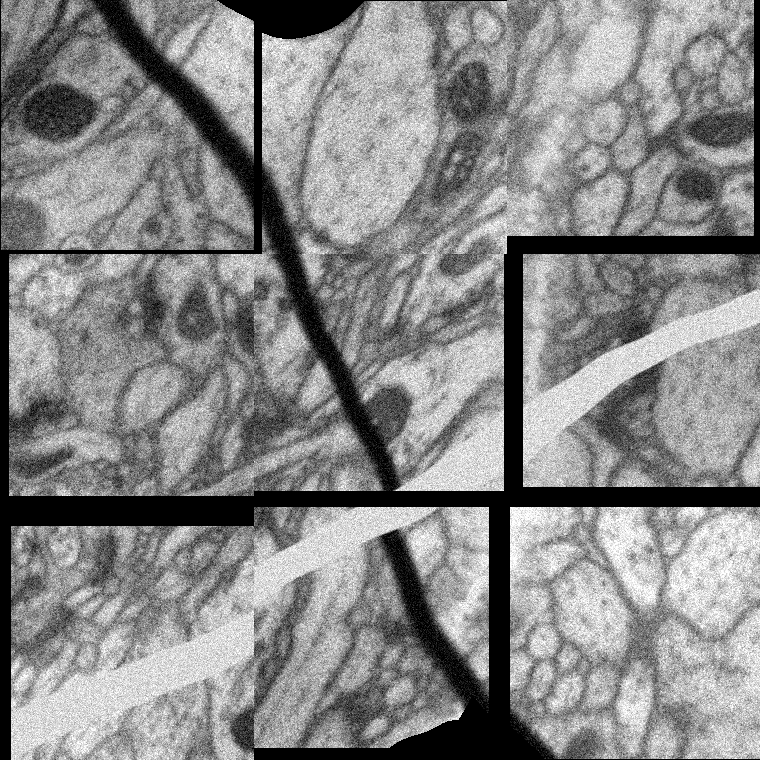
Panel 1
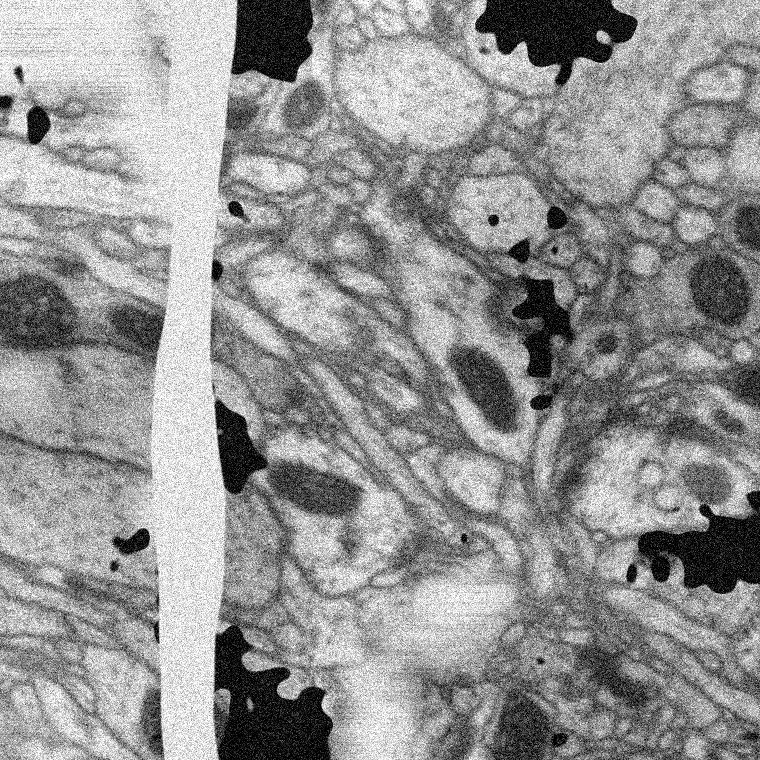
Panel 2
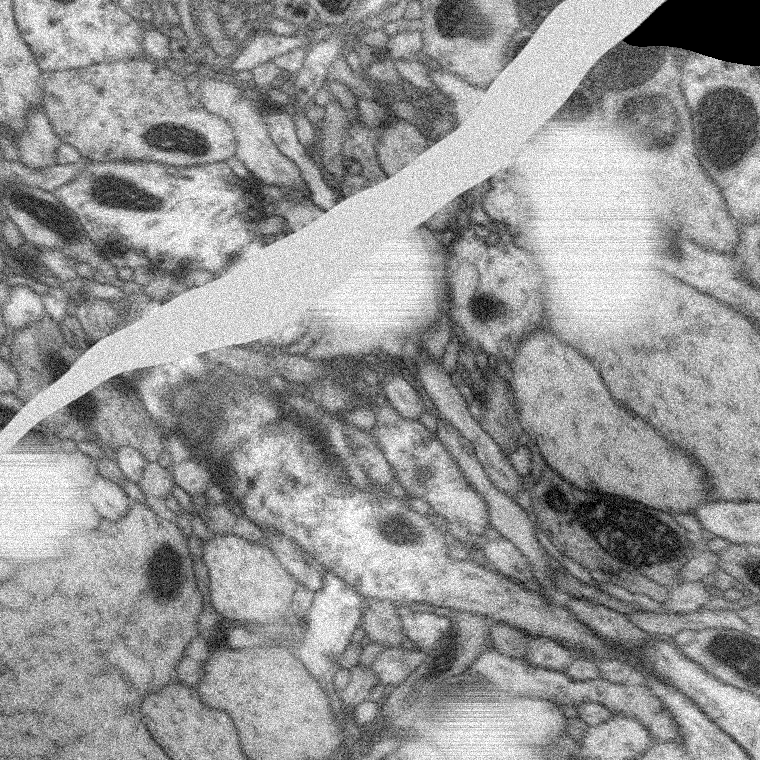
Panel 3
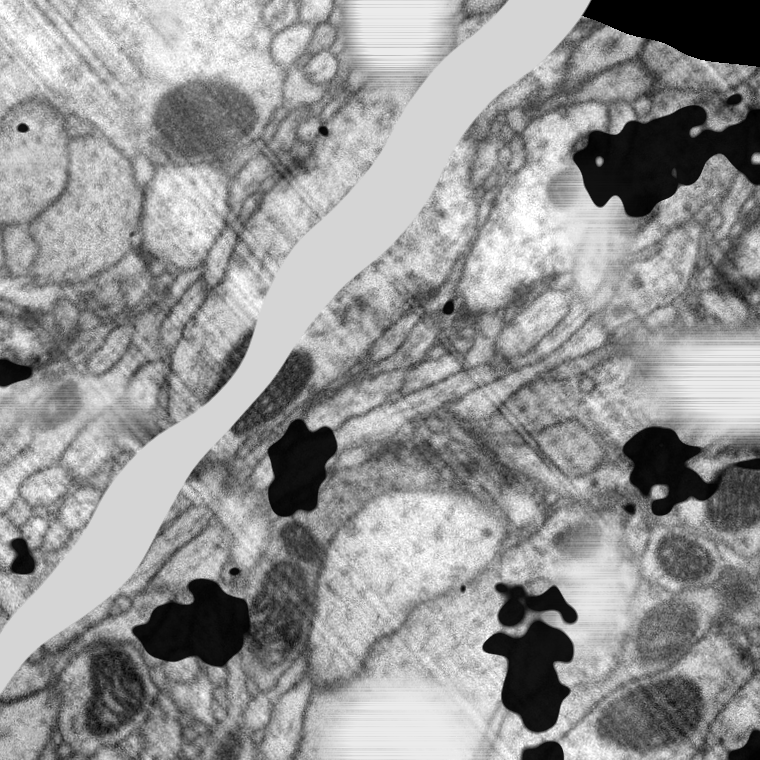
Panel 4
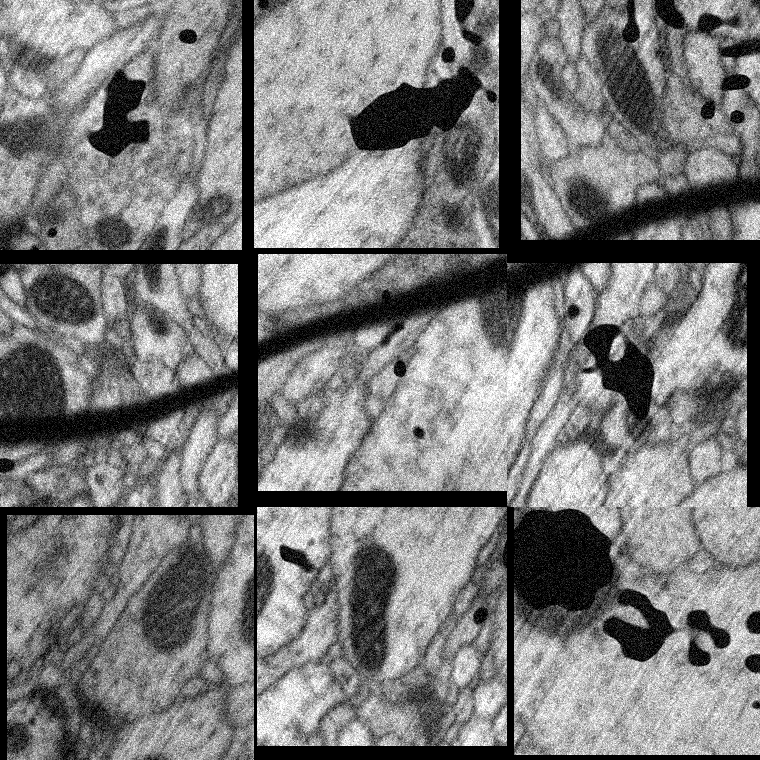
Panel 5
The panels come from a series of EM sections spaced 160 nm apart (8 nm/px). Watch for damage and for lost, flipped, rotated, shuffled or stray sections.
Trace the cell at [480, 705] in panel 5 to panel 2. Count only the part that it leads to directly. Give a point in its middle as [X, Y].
[660, 203]

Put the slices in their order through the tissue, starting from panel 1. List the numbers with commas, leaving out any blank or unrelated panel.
1, 2, 3, 4, 5

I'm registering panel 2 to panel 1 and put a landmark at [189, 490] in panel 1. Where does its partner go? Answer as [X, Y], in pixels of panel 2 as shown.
[550, 576]

